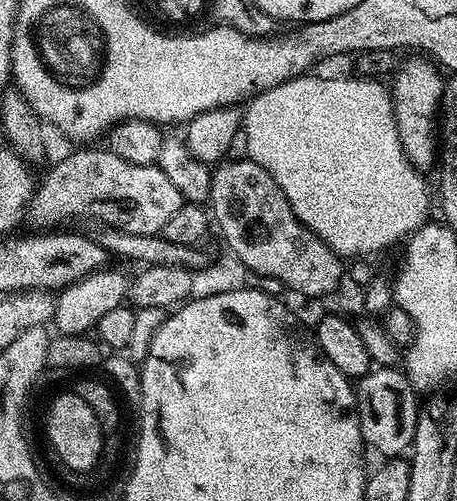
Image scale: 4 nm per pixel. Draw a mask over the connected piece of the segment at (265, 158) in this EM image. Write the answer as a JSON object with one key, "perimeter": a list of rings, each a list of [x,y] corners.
{"perimeter":[[[301,76],[298,78],[291,78],[288,82],[283,82],[282,84],[278,84],[274,88],[270,88],[269,90],[261,90],[259,93],[255,95],[247,103],[248,111],[245,109],[242,114],[242,142],[245,142],[248,145],[248,154],[247,157],[258,163],[262,168],[266,168],[266,172],[270,172],[270,176],[274,179],[274,181],[278,184],[278,188],[282,188],[282,192],[286,196],[286,200],[290,204],[290,208],[294,212],[294,216],[298,216],[298,220],[307,230],[313,230],[319,238],[326,243],[329,248],[331,248],[334,253],[341,256],[372,256],[372,253],[375,250],[384,250],[388,246],[396,243],[400,238],[405,239],[409,237],[413,231],[419,230],[420,227],[425,225],[428,214],[428,186],[424,180],[425,175],[419,171],[416,167],[412,166],[408,162],[408,157],[404,154],[404,149],[402,148],[402,144],[400,143],[400,137],[398,136],[398,128],[396,127],[396,117],[394,116],[394,112],[392,111],[392,96],[387,85],[384,86],[383,81],[380,80],[365,80],[363,77],[355,76],[356,78],[308,78],[312,76]]]}

